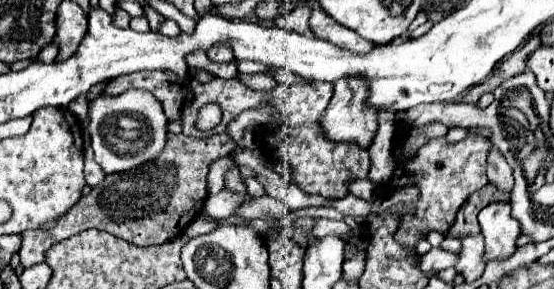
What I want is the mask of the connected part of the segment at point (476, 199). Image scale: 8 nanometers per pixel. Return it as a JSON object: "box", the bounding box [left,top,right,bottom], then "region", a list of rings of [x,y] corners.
{"box":[448,184,508,238],"region":[[[488,184],[480,190],[476,190],[466,202],[464,206],[460,208],[454,224],[450,226],[450,232],[448,232],[448,238],[464,238],[464,236],[472,236],[472,234],[480,234],[480,226],[478,226],[478,212],[494,202],[494,200],[508,200],[508,196],[504,196],[504,192],[500,192],[496,186]]]}

